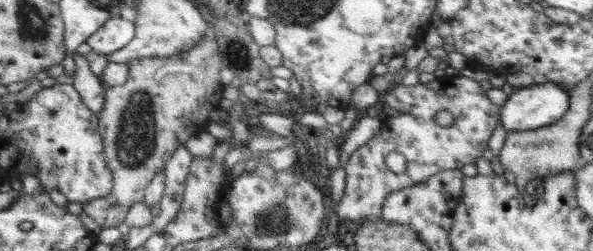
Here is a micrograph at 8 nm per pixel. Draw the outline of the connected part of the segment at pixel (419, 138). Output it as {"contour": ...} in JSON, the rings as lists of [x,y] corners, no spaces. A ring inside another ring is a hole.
{"contour":[[[462,75],[445,77],[444,80],[433,80],[431,83],[419,82],[414,86],[406,86],[403,83],[395,85],[391,90],[386,89],[380,94],[381,100],[397,109],[397,115],[387,116],[382,119],[380,130],[365,145],[356,149],[349,157],[345,165],[346,186],[344,195],[335,206],[341,221],[357,221],[361,217],[381,217],[385,198],[400,189],[411,187],[425,181],[436,173],[460,169],[467,163],[476,163],[476,159],[483,155],[485,149],[489,149],[487,142],[493,130],[500,123],[500,108],[493,104],[487,97],[486,91],[481,88],[479,82]],[[447,110],[454,115],[454,122],[449,127],[443,127],[435,121],[437,111]],[[391,151],[402,153],[407,159],[407,168],[403,173],[394,173],[385,164],[385,157]]]}

